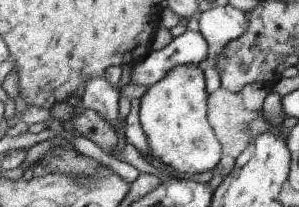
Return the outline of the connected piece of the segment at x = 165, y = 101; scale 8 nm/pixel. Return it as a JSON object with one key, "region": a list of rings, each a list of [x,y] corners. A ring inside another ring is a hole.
{"region":[[[200,64],[173,66],[157,83],[151,84],[140,98],[139,119],[142,131],[147,136],[153,157],[161,159],[169,170],[183,173],[203,173],[221,161],[221,144],[207,122],[207,89],[205,88],[204,67]]]}

